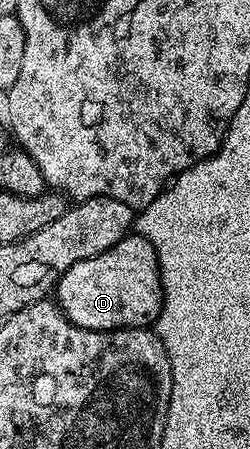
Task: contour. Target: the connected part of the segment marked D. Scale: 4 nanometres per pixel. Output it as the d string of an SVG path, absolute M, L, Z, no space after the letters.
M130 233L111 245L111 249L95 257L87 257L87 261L75 261L75 265L71 265L71 269L67 269L67 273L63 273L57 282L55 302L72 323L83 329L120 331L127 327L152 328L161 312L161 270L151 241L142 235Z

